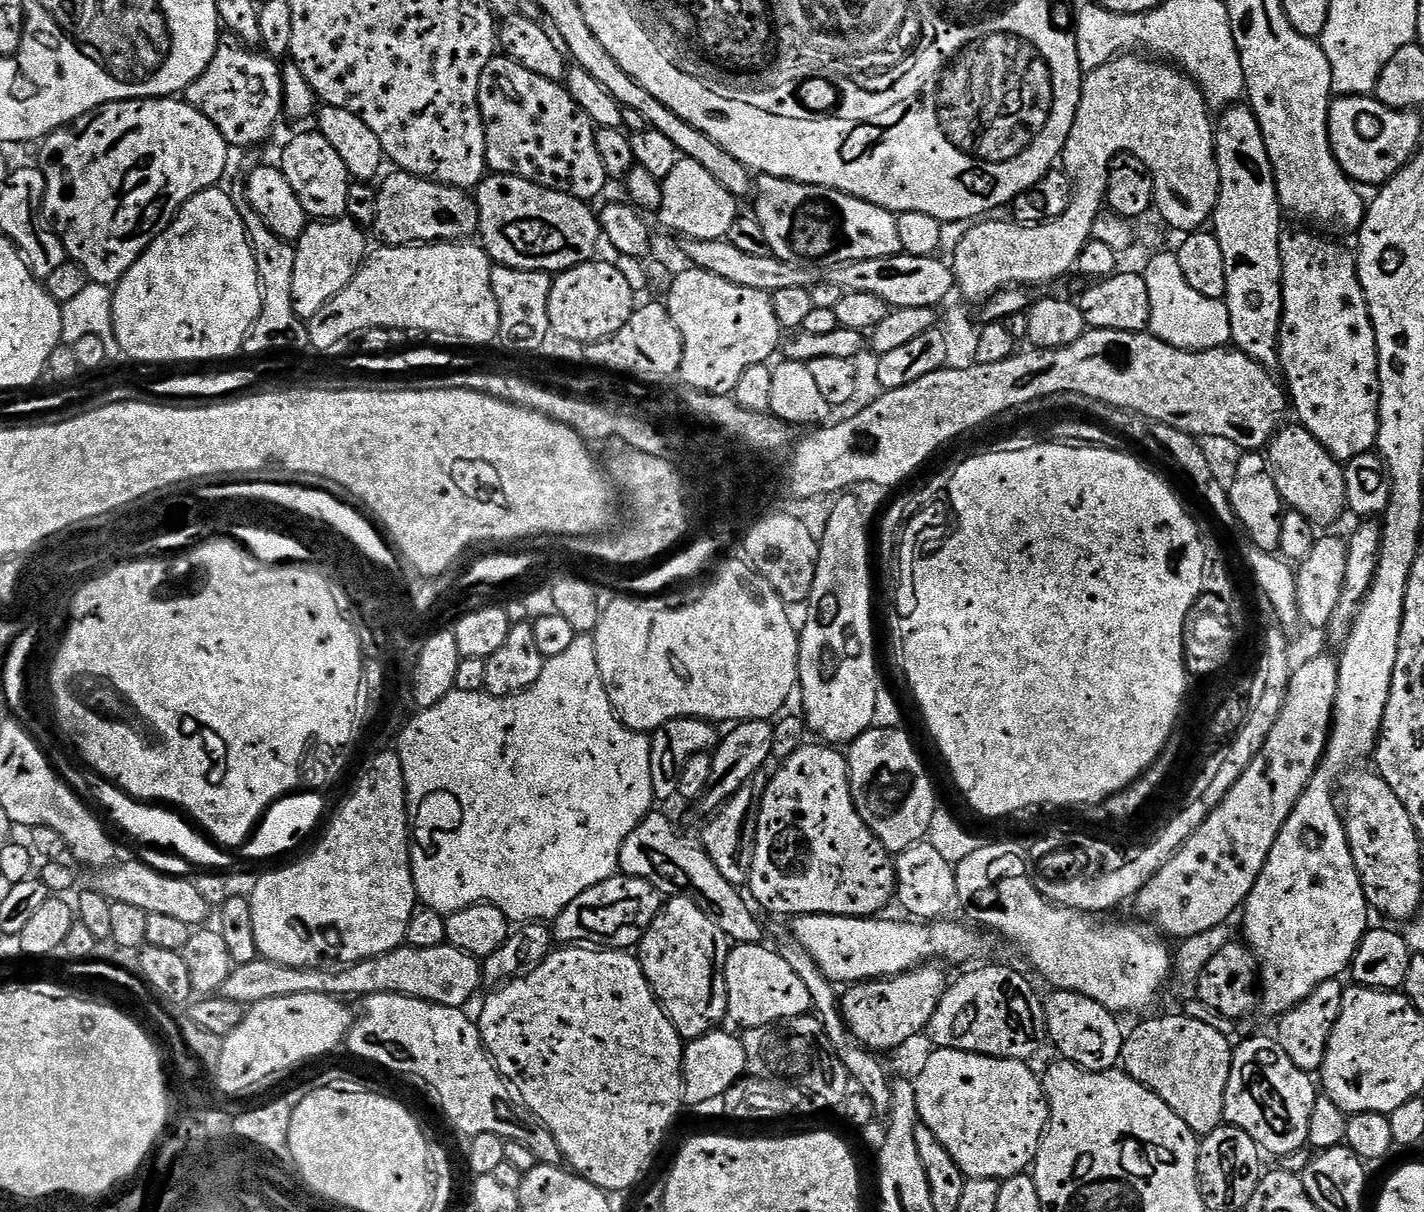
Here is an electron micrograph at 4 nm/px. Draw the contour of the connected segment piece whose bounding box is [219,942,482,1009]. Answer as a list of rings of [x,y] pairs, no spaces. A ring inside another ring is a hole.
[[[445,942],[442,946],[429,948],[401,946],[392,952],[347,966],[295,968],[282,966],[282,962],[257,958],[254,962],[235,965],[230,978],[226,978],[220,987],[219,995],[230,998],[230,1002],[251,1006],[266,1002],[266,998],[290,998],[290,994],[326,994],[341,998],[398,994],[438,1006],[463,1009],[468,1006],[464,1004],[475,998],[479,988],[482,988],[481,961]]]

